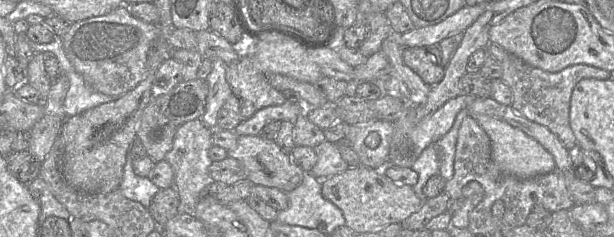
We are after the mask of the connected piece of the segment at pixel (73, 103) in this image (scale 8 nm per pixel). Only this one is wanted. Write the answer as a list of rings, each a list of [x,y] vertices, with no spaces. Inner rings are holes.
[[[55,35],[55,39],[48,44],[38,44],[27,37],[26,41],[34,53],[52,52],[58,59],[63,73],[68,77],[69,89],[63,105],[67,118],[114,100],[94,90],[74,69],[64,51],[62,37]]]

